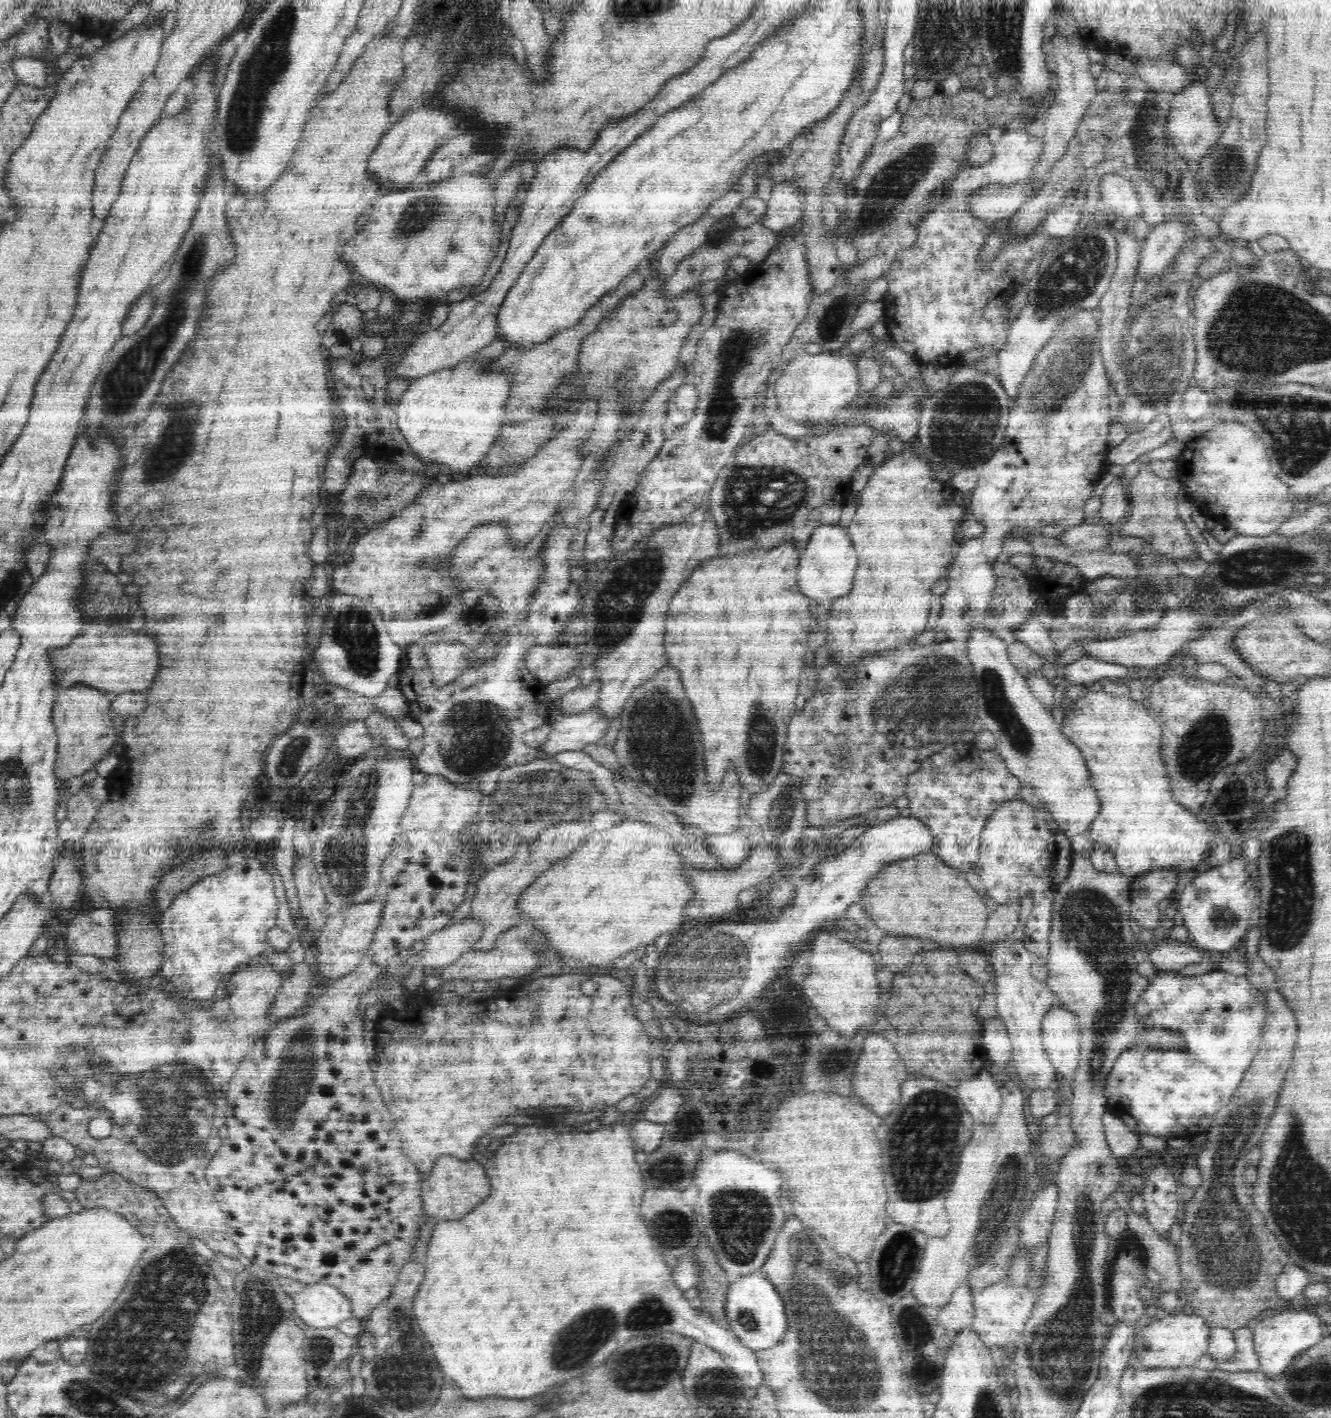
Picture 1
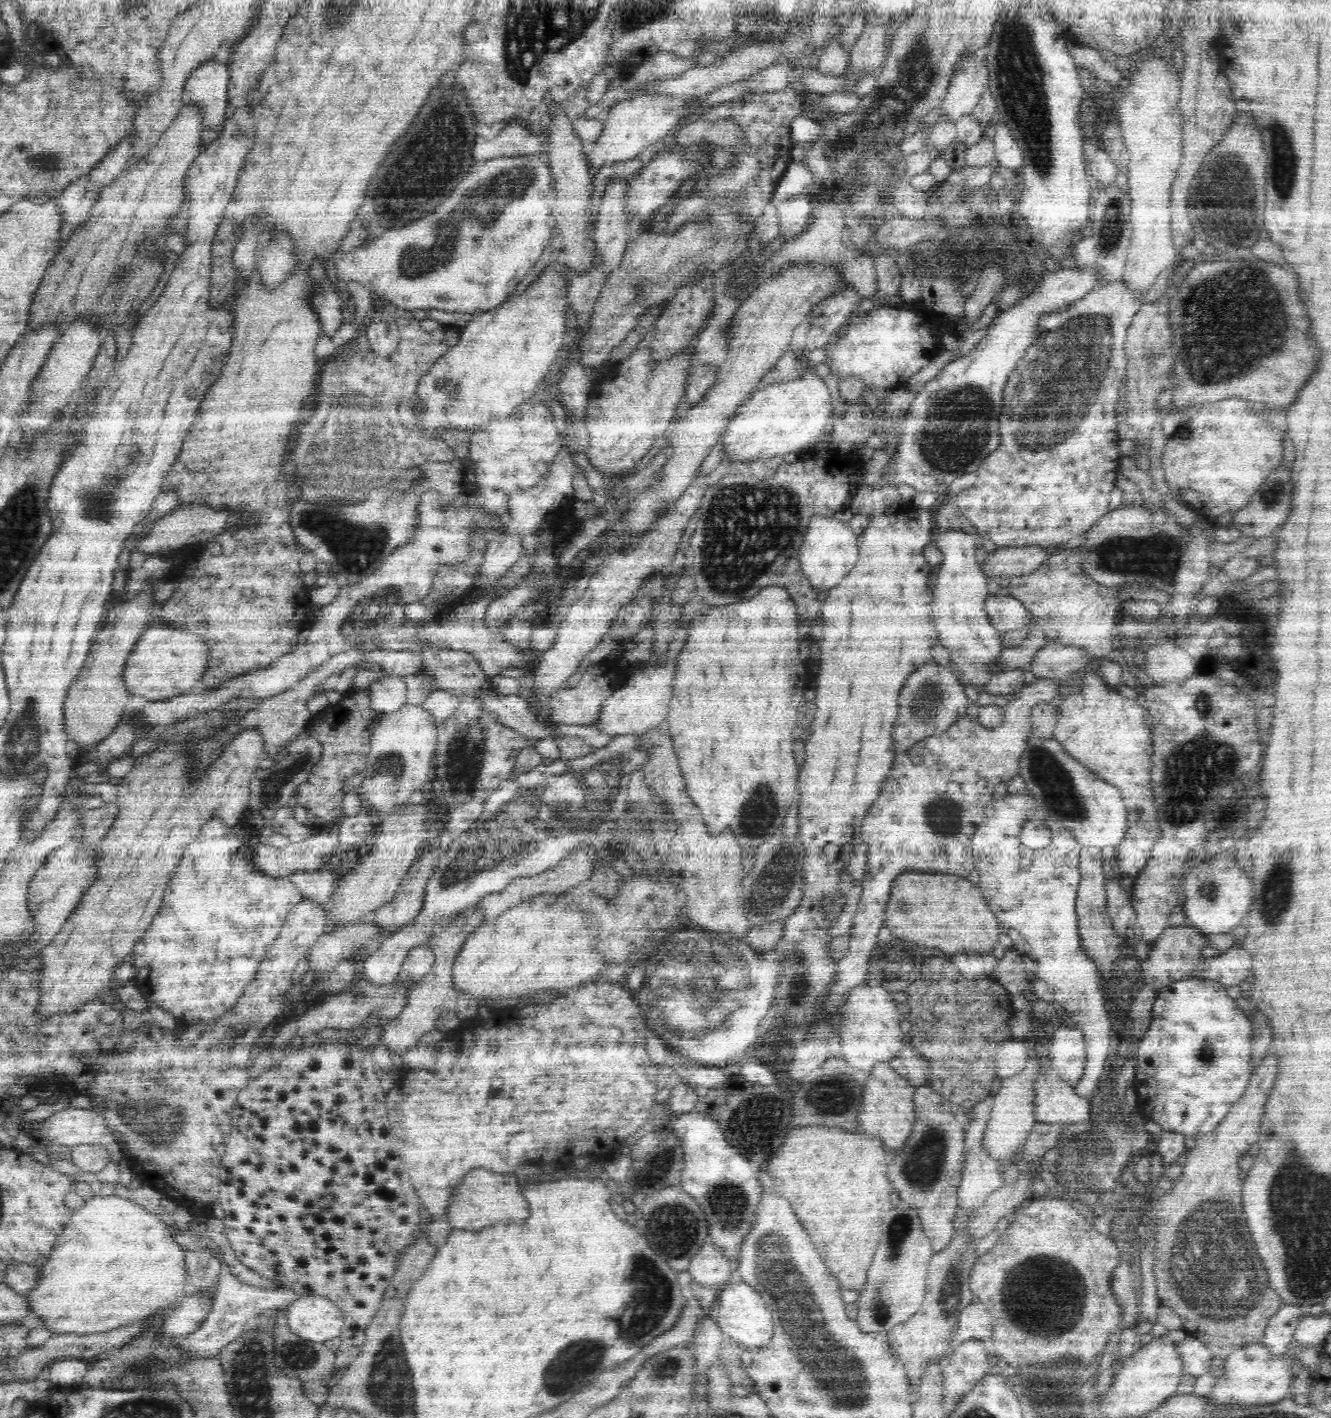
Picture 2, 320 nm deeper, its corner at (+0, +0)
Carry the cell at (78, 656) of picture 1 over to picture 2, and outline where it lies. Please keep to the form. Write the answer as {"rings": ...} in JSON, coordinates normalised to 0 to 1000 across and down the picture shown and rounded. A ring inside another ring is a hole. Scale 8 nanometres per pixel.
{"rings":[[[113,441],[108,444],[104,456],[98,460],[95,467],[93,481],[98,490],[104,489],[110,494],[123,494],[134,489],[149,489],[155,484],[152,477],[155,474],[156,467],[156,456],[147,447],[134,446],[126,441]]]}

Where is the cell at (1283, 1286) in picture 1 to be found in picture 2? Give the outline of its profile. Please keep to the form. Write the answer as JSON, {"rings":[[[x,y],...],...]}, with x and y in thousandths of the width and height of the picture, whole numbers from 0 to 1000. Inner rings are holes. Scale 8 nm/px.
{"rings":[[[964,919],[960,925],[954,929],[951,936],[949,946],[956,956],[966,956],[971,947],[971,941],[977,929],[981,927],[978,921]]]}

